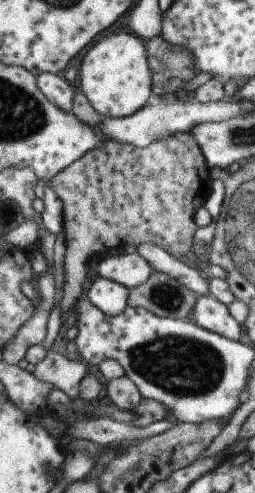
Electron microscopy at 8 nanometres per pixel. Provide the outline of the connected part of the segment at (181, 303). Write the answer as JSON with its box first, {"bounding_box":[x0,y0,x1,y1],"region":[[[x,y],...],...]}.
{"bounding_box":[127,271,194,319],"region":[[[152,271],[146,281],[128,289],[127,305],[147,309],[161,318],[190,319],[194,295],[177,279]]]}

